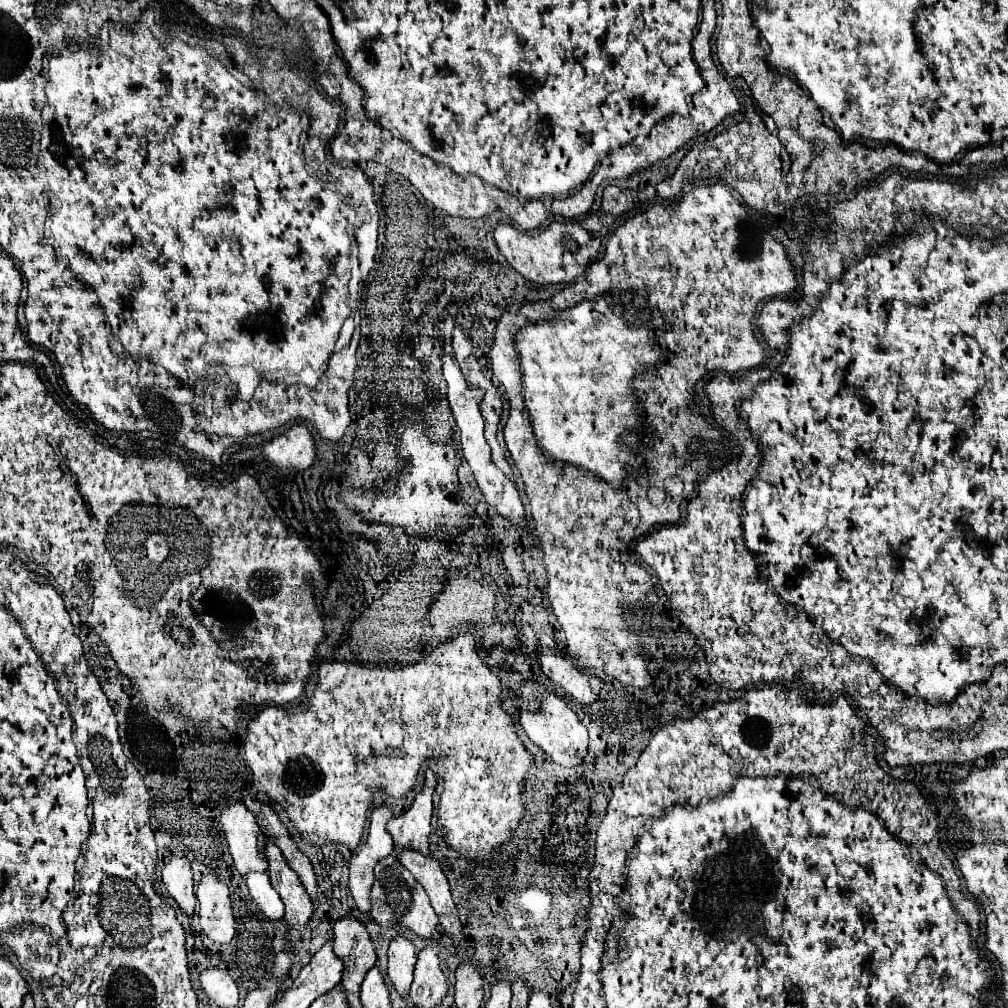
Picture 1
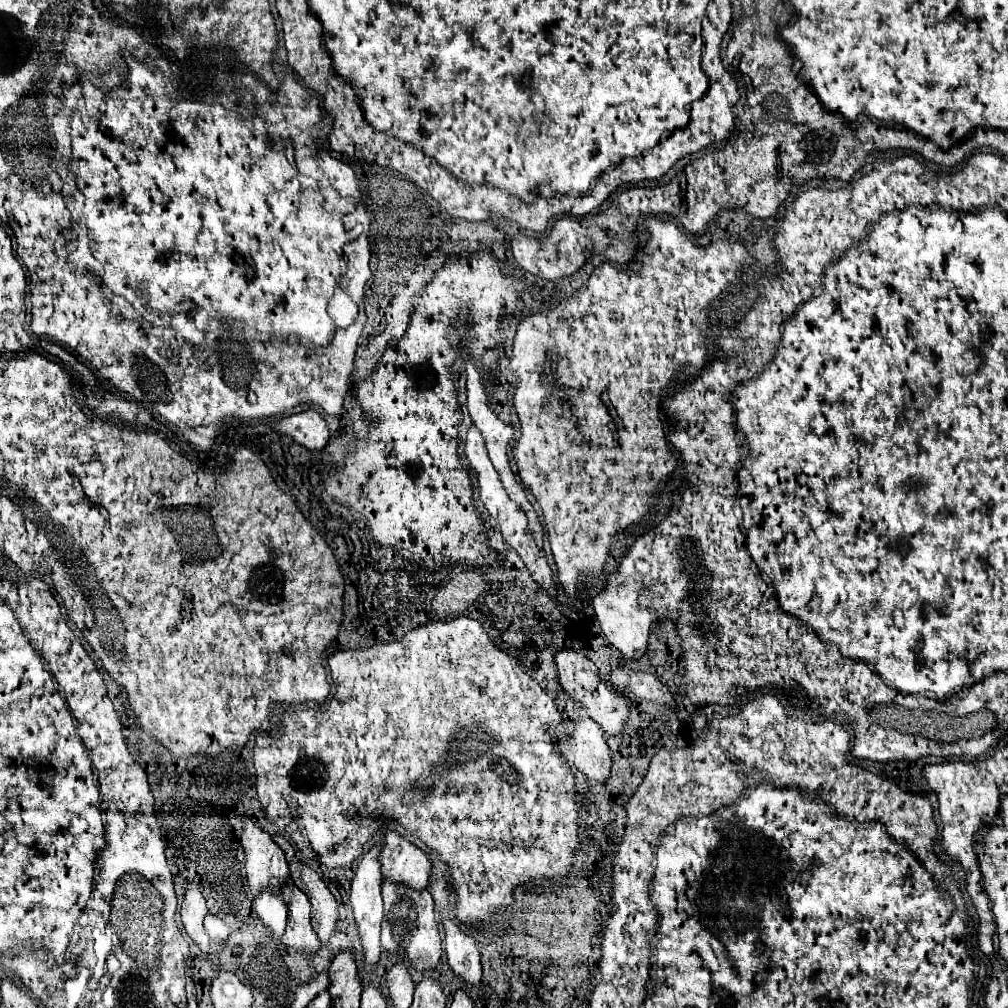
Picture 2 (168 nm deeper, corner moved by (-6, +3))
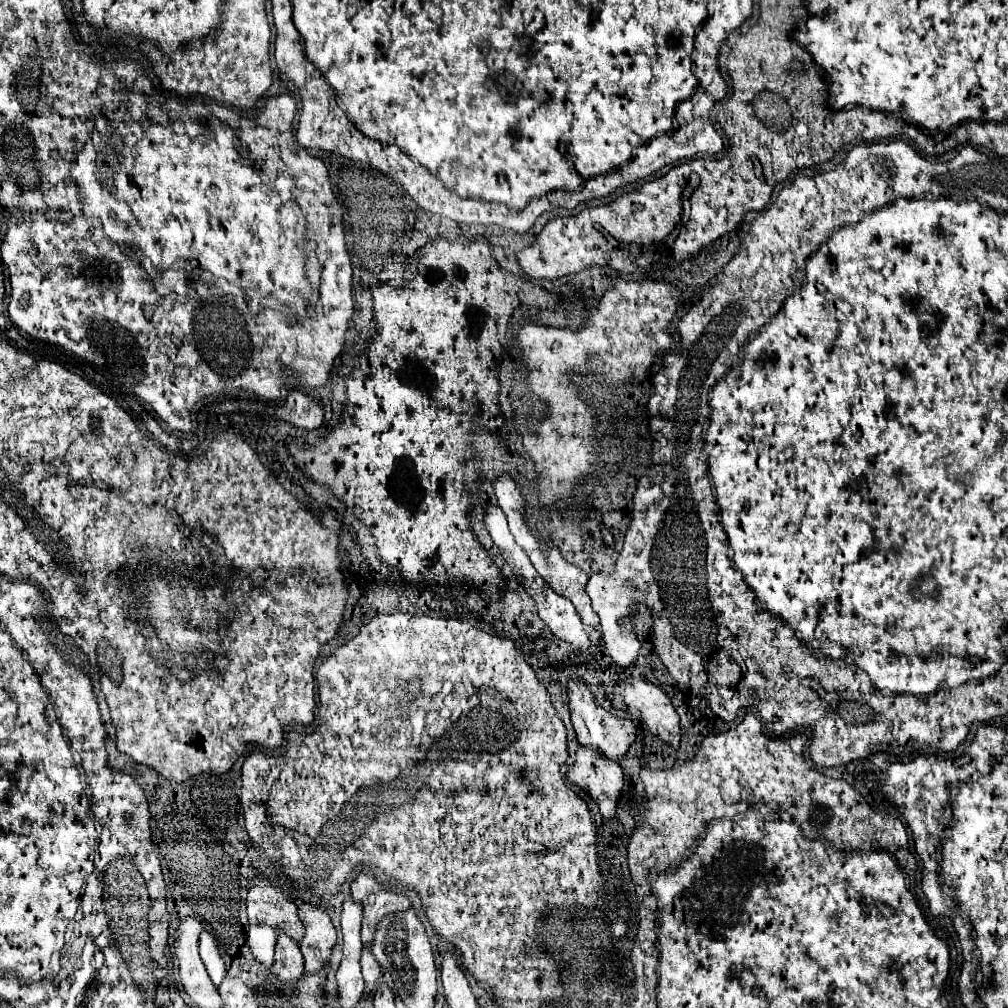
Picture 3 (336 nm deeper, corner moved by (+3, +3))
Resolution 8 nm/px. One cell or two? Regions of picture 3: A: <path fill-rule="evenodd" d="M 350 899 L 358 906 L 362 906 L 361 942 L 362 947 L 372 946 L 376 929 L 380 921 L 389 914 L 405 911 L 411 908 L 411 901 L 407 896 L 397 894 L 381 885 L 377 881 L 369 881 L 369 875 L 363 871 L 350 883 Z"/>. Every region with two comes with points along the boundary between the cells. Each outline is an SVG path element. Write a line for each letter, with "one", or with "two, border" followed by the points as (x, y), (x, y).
A: one

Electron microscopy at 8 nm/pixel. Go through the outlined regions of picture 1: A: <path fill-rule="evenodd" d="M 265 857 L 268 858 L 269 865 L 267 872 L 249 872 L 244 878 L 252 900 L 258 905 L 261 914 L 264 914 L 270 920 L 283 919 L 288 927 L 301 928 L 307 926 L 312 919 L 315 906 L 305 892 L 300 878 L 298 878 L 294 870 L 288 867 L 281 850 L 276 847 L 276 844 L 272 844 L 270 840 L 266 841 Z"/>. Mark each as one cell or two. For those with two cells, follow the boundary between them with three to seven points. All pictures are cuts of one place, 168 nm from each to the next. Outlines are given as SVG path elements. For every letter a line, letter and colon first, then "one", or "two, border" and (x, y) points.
A: two, border (268, 872), (269, 882), (284, 907), (283, 918)

